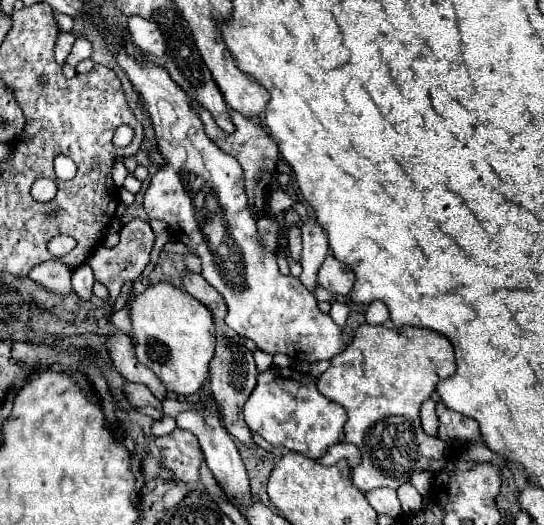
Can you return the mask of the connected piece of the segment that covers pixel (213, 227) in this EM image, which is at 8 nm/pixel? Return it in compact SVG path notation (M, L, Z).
M107 37L107 45L115 47L117 61L127 73L129 81L141 95L141 99L147 105L147 113L153 121L153 129L157 135L157 147L165 155L167 163L151 177L151 183L143 195L143 209L149 215L149 219L163 219L169 223L169 227L175 229L177 239L183 241L189 249L193 249L201 261L203 261L203 277L209 285L213 285L227 303L227 317L225 323L235 329L241 337L249 337L255 341L257 347L263 351L275 355L275 353L287 353L293 359L305 359L305 361L321 361L331 359L337 353L345 351L343 335L339 327L333 323L333 319L327 313L321 313L317 309L315 297L305 291L303 283L295 279L293 275L281 275L277 269L277 257L273 251L265 251L259 245L257 225L251 217L251 211L247 207L247 195L243 189L243 169L231 155L223 153L203 131L201 119L193 113L189 107L189 97L185 91L171 81L169 73L155 65L151 59L145 57L143 61L137 61L129 55L125 55L125 49L121 47L121 37Z

